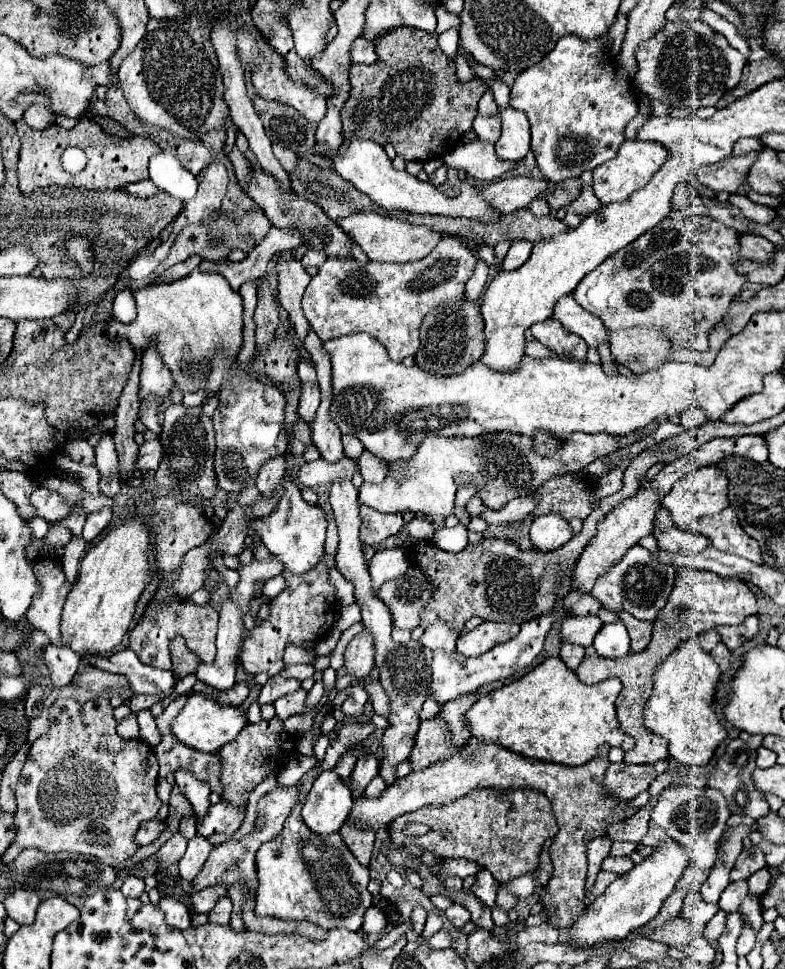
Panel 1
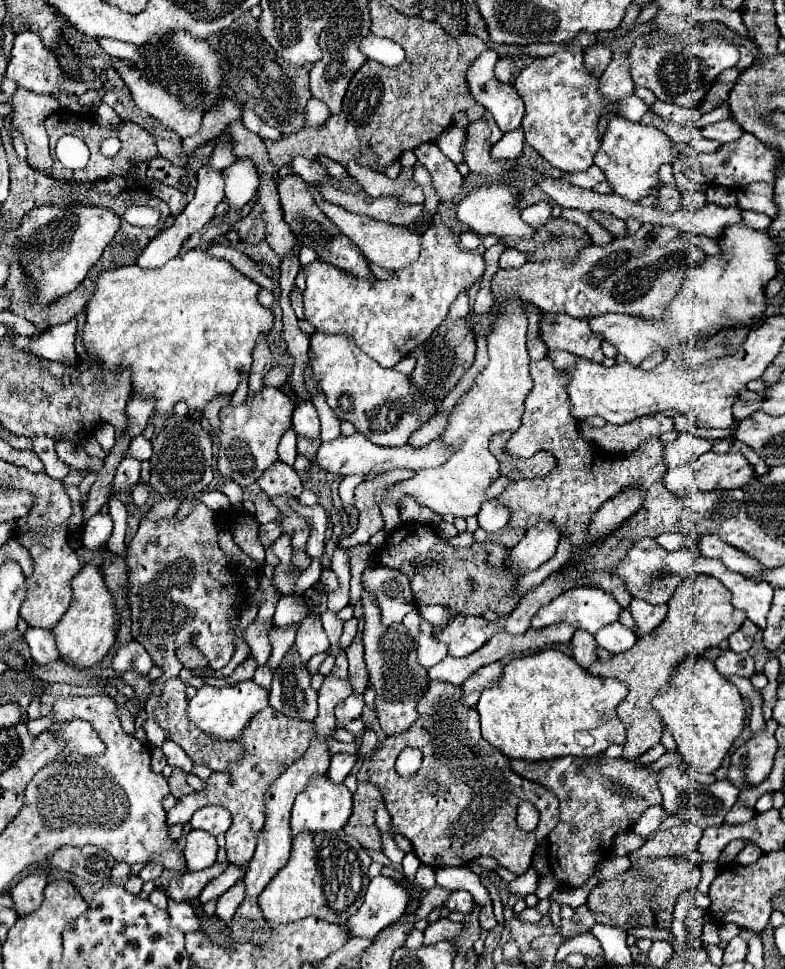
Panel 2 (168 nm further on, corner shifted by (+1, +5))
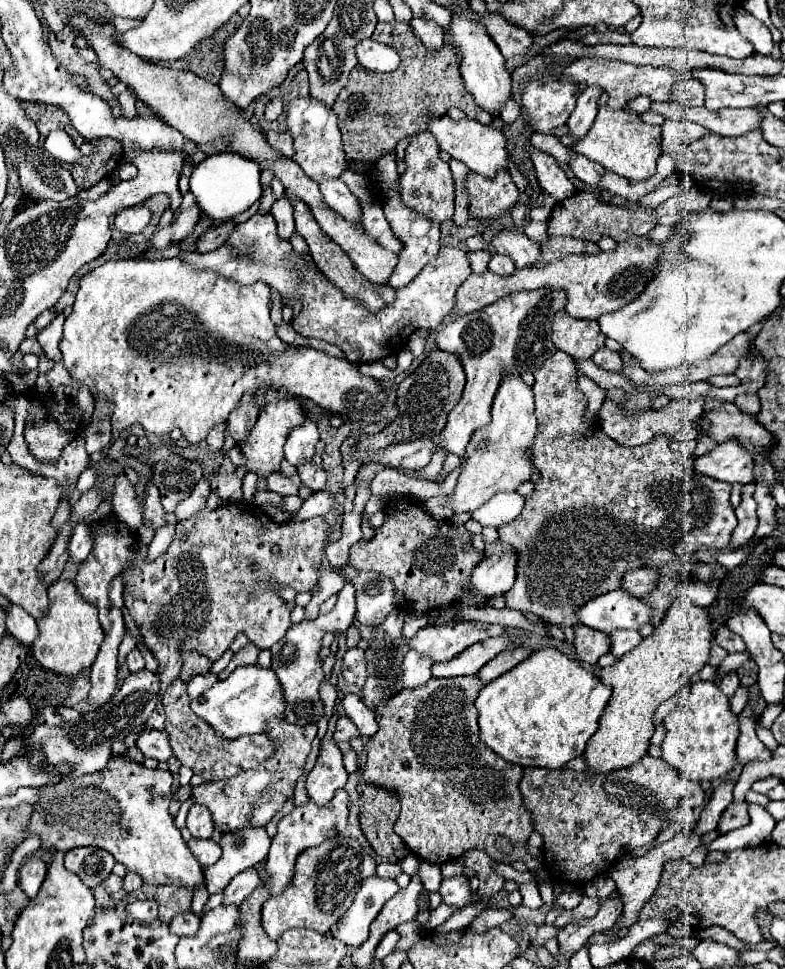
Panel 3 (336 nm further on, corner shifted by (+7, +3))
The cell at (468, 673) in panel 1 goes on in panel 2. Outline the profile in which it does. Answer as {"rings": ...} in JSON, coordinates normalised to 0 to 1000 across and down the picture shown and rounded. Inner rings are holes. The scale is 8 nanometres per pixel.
{"rings":[[[730,607],[730,609],[722,609],[720,613],[710,615],[704,621],[699,621],[697,625],[692,625],[676,640],[676,646],[679,648],[694,648],[699,644],[712,644],[712,642],[725,642],[730,644],[732,648],[738,650],[745,650],[745,652],[753,652],[758,654],[761,650],[766,650],[768,646],[778,644],[778,642],[786,642],[789,640],[789,634],[791,634],[791,623],[783,621],[783,617],[771,611],[771,609],[758,609],[758,607]]]}

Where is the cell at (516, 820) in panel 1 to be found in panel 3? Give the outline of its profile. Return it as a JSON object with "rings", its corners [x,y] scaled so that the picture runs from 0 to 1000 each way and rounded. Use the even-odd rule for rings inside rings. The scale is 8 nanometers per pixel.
{"rings":[[[585,698],[549,700],[539,708],[513,712],[501,718],[478,737],[483,753],[468,766],[468,784],[457,807],[490,813],[493,817],[508,821],[511,838],[503,848],[503,861],[539,890],[562,894],[587,885],[603,875],[610,875],[641,892],[654,892],[661,888],[674,896],[682,896],[687,894],[687,885],[676,885],[669,877],[669,871],[682,854],[676,838],[669,834],[666,819],[661,815],[666,793],[641,784],[613,766],[605,735],[605,720],[610,718],[610,712],[610,702],[605,702],[605,698]],[[633,863],[646,863],[656,877],[651,881],[638,881],[631,875]]]}

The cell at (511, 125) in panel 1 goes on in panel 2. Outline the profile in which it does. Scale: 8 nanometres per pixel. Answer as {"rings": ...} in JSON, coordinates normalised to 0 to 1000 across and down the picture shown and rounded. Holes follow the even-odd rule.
{"rings":[[[618,52],[610,56],[595,72],[595,91],[600,99],[628,118],[633,130],[641,136],[648,136],[664,130],[669,111],[659,93],[654,93],[654,87],[636,85],[628,76],[633,62],[636,56],[631,52]]]}

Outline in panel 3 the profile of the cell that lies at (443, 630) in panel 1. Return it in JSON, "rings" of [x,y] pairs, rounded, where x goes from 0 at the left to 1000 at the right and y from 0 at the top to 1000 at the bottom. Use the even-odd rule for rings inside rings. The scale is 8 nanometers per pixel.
{"rings":[[[521,671],[516,675],[513,685],[511,685],[511,689],[513,689],[513,698],[511,698],[513,710],[521,712],[521,710],[529,710],[534,706],[541,706],[549,700],[549,687],[552,687],[552,681],[546,677]]]}

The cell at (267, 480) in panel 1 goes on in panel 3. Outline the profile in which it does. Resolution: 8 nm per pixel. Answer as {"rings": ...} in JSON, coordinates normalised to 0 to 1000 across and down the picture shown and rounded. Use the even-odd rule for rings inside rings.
{"rings":[[[348,487],[340,491],[340,504],[345,508],[355,508],[361,512],[368,512],[368,510],[378,510],[383,502],[383,495],[378,489],[373,491],[363,491],[361,487]]]}

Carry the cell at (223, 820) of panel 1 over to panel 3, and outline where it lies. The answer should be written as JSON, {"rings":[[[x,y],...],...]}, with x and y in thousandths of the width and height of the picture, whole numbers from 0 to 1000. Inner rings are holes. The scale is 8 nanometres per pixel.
{"rings":[[[246,830],[241,836],[241,842],[238,842],[238,854],[248,865],[269,865],[274,859],[269,838],[259,832]]]}

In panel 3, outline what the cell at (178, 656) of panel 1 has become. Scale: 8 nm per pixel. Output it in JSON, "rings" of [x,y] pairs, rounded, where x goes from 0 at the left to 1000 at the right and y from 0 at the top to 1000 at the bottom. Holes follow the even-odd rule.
{"rings":[[[233,673],[231,679],[233,679],[231,702],[236,702],[236,704],[241,704],[251,696],[264,696],[266,689],[269,689],[269,683],[251,673]]]}

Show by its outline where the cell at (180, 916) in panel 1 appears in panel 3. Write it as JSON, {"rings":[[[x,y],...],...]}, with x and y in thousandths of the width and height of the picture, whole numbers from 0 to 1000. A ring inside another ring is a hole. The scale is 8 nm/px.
{"rings":[[[238,939],[238,941],[231,941],[231,943],[225,943],[220,949],[218,949],[218,954],[215,954],[215,960],[220,962],[220,964],[225,964],[225,966],[246,966],[251,960],[254,960],[254,945],[251,943],[246,943],[243,939]]]}

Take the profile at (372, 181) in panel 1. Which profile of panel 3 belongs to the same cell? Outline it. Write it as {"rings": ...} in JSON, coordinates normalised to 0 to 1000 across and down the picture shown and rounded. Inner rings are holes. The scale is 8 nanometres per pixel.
{"rings":[[[659,235],[631,241],[625,246],[625,252],[633,262],[648,264],[659,277],[674,277],[689,266],[687,254],[676,246],[671,246],[666,239],[661,239]]]}

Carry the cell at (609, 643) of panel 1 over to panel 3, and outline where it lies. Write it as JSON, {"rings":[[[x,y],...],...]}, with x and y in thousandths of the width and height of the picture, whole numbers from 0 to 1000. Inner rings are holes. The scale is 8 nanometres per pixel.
{"rings":[[[783,650],[776,652],[776,667],[778,667],[778,675],[791,679],[794,675],[804,673],[811,665],[817,663],[817,656],[811,650]]]}

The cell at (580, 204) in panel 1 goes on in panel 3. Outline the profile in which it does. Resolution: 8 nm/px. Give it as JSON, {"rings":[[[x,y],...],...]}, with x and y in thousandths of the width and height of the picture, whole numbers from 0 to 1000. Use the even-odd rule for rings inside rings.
{"rings":[[[562,120],[562,122],[549,122],[546,126],[546,136],[557,142],[562,155],[572,157],[575,163],[590,167],[600,178],[605,180],[613,180],[618,184],[631,184],[633,178],[648,178],[648,159],[646,159],[646,153],[643,153],[643,140],[625,132],[625,130],[615,130],[605,124],[575,124],[572,120]]]}

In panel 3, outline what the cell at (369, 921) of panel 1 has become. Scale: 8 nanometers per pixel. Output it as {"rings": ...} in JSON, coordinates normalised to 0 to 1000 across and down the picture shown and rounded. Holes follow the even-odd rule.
{"rings":[[[473,904],[462,908],[452,931],[447,933],[445,941],[437,943],[424,956],[422,964],[442,976],[460,976],[470,966],[470,956],[485,941],[488,933],[498,929],[508,921],[503,908]]]}

